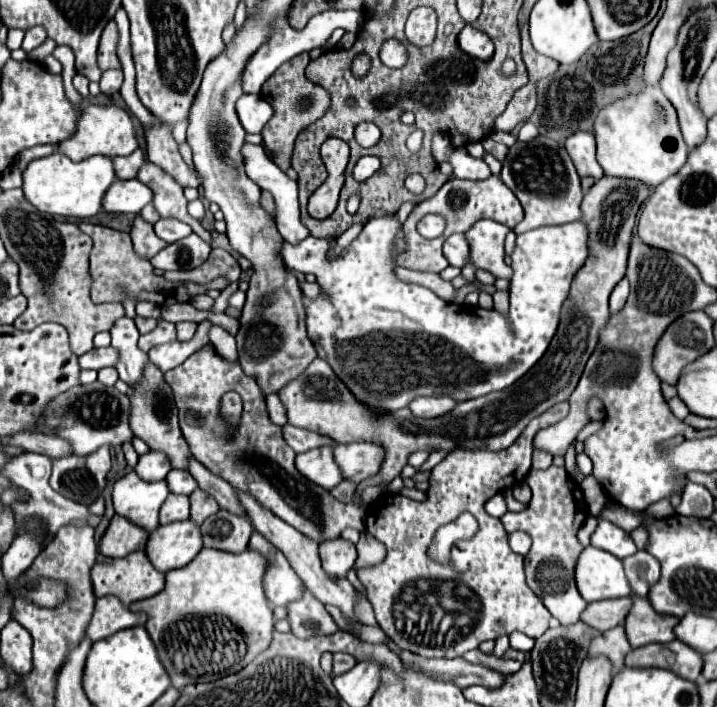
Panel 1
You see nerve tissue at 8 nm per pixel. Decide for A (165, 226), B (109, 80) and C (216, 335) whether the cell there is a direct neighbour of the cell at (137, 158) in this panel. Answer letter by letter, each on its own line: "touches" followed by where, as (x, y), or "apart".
A: apart
B: apart
C: apart

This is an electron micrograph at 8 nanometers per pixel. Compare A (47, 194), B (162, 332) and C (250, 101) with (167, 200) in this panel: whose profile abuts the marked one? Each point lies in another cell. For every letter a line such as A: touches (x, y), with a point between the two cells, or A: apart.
A: apart
B: apart
C: apart

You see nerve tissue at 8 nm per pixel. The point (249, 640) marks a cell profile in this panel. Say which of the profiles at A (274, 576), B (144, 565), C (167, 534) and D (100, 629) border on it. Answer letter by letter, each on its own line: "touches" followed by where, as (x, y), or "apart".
A: touches (265, 576)
B: touches (153, 594)
C: touches (187, 564)
D: touches (138, 611)

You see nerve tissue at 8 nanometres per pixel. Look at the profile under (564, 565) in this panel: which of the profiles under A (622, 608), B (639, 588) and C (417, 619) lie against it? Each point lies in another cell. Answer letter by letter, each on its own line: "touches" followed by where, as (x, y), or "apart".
A: touches (582, 611)
B: apart
C: touches (530, 587)

